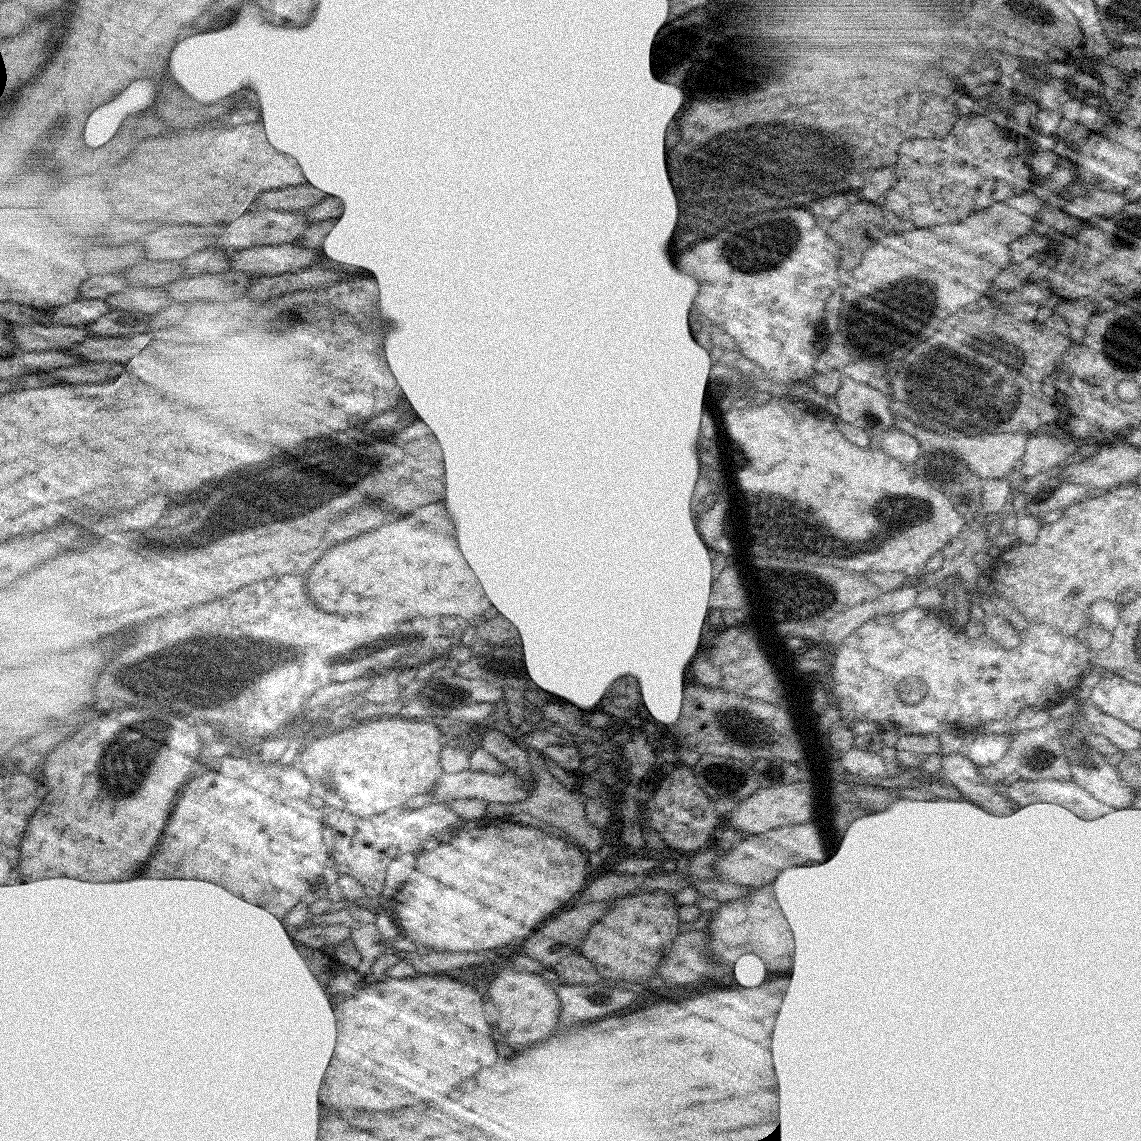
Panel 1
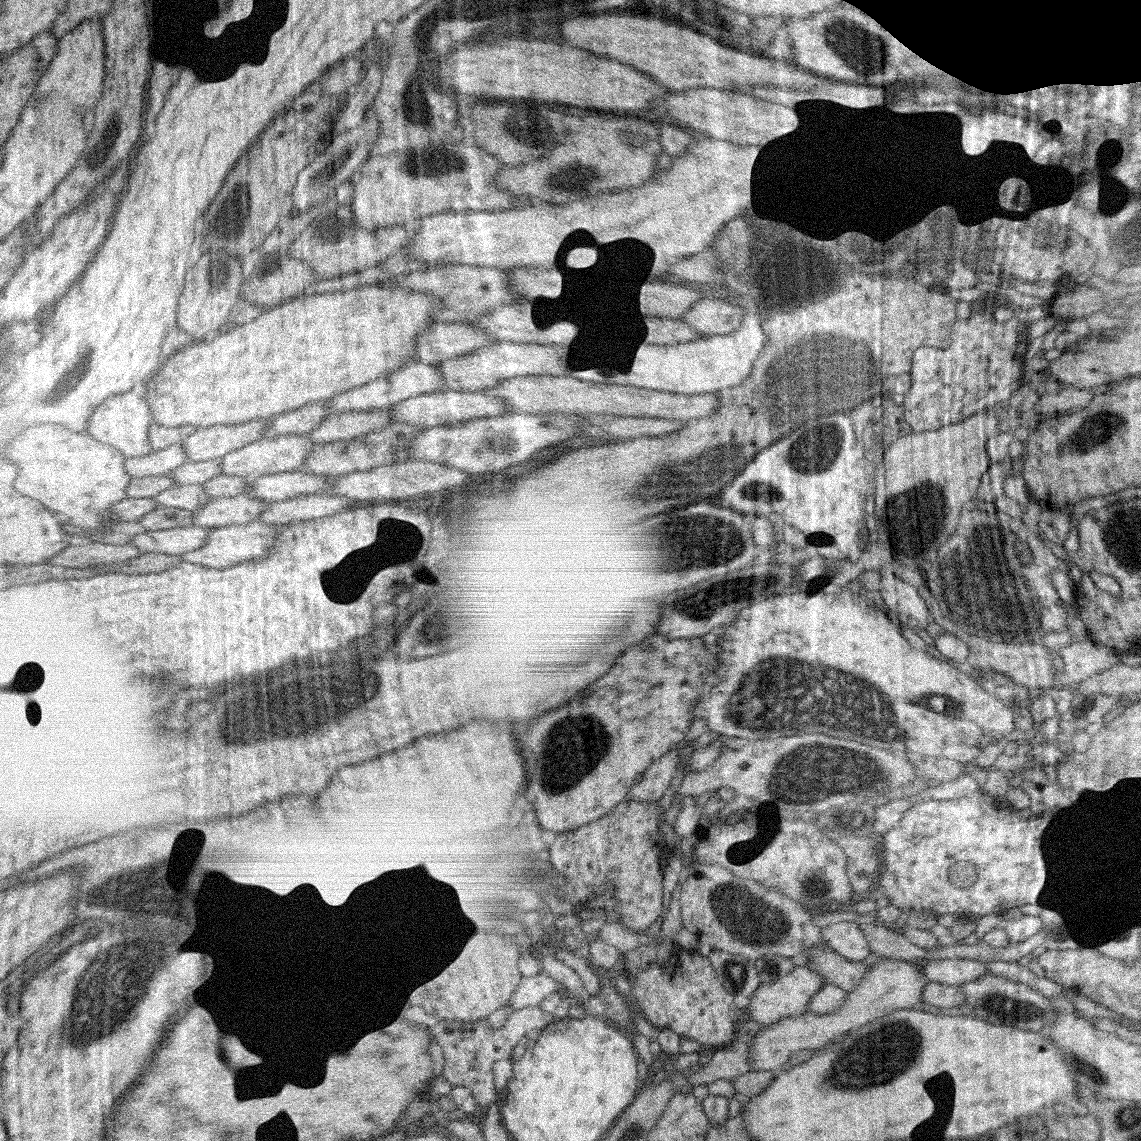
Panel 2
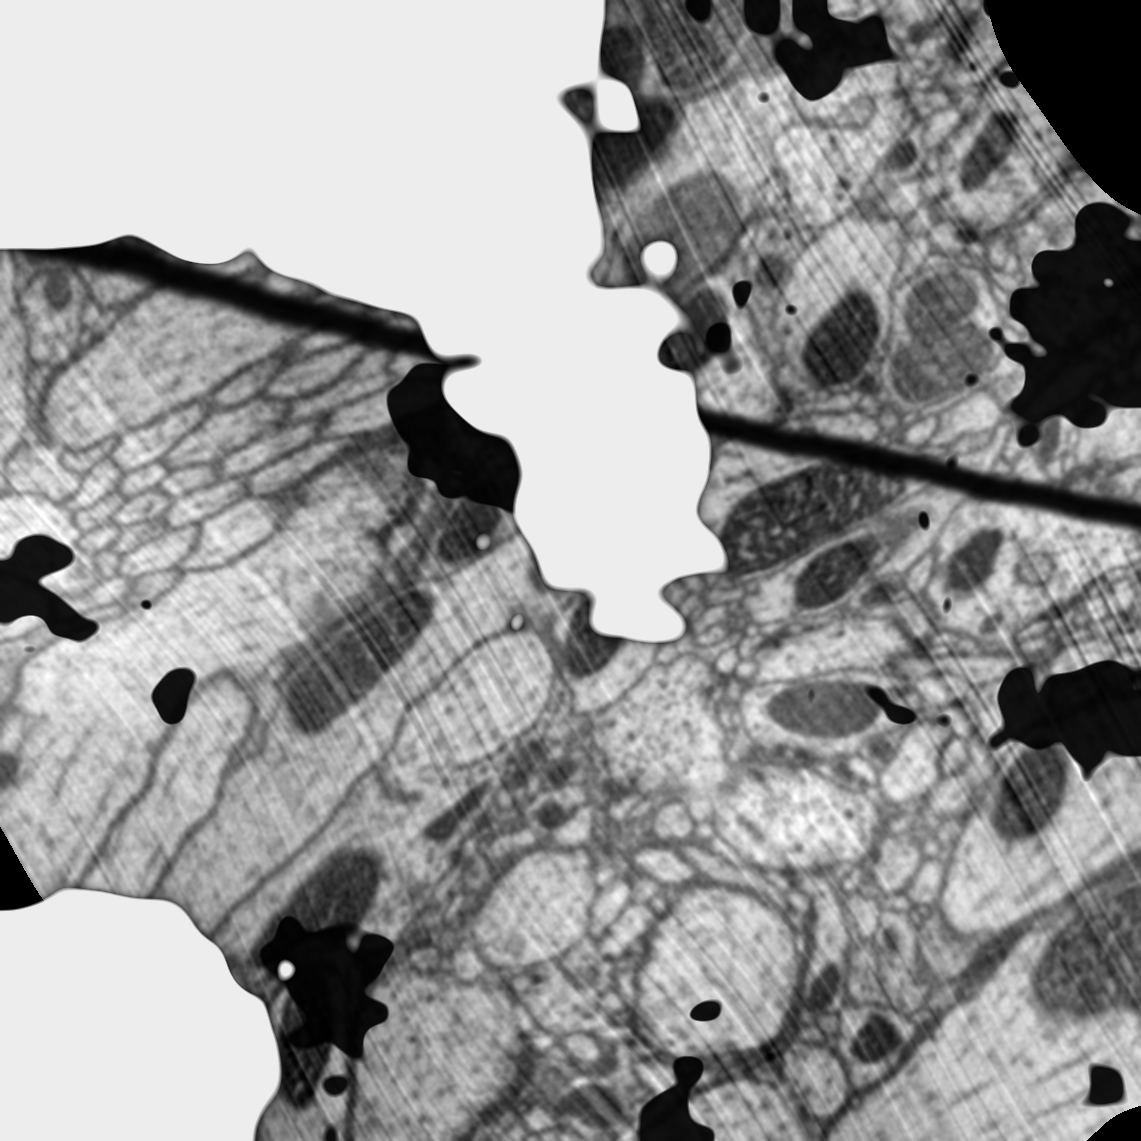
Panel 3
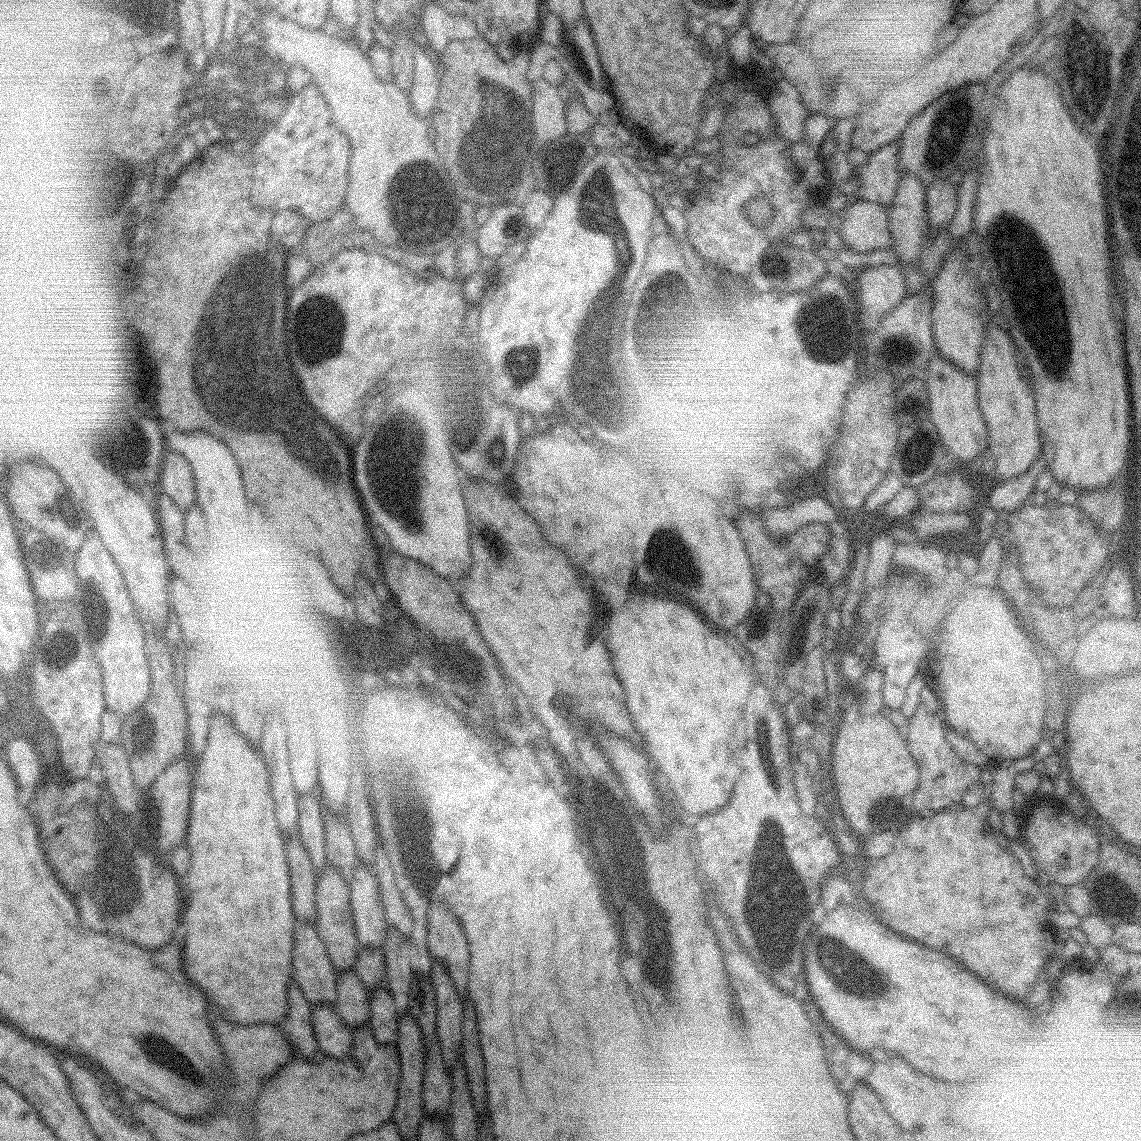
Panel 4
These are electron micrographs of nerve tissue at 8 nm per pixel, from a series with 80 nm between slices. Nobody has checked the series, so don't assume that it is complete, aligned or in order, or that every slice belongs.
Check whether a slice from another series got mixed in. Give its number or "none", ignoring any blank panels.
none

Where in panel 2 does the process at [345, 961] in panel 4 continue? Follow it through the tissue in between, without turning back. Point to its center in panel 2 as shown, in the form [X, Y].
[286, 454]

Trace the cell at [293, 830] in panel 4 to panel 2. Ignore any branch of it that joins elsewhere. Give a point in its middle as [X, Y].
[414, 379]

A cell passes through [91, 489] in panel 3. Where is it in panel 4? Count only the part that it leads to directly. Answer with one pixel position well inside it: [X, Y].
[333, 1037]

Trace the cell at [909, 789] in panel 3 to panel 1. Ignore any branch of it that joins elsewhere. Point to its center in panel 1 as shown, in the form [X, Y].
[793, 805]

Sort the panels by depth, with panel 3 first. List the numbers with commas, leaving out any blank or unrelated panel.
3, 2, 1, 4

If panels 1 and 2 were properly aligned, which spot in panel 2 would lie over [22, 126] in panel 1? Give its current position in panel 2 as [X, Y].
[60, 341]

